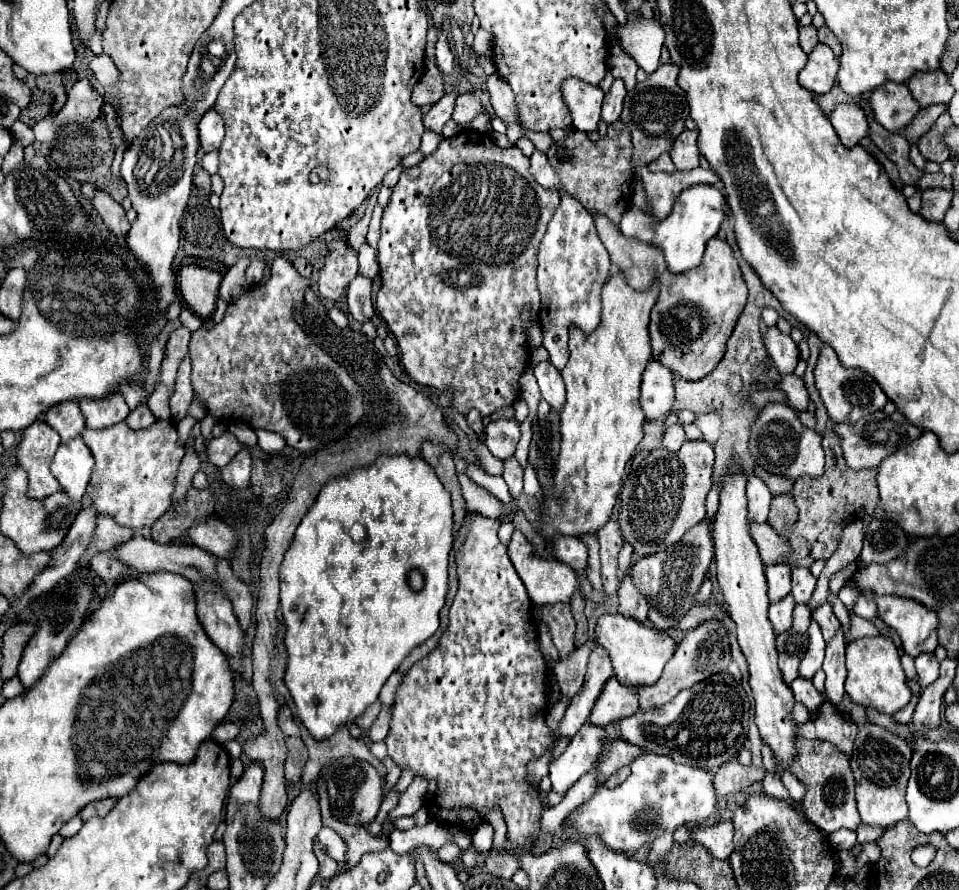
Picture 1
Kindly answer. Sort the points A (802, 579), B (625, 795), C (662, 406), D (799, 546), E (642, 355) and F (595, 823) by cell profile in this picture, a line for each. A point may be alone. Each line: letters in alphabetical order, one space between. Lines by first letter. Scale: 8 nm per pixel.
A
B F
C
D
E

